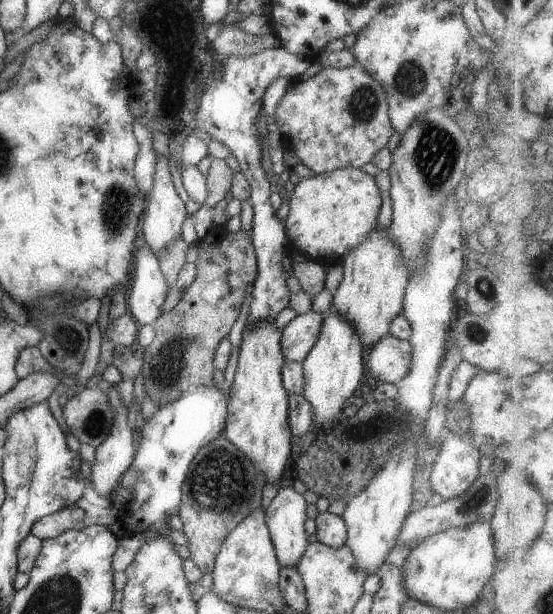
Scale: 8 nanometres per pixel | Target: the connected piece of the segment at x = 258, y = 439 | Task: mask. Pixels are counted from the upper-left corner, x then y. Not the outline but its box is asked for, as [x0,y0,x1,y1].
[221,321,289,486]

